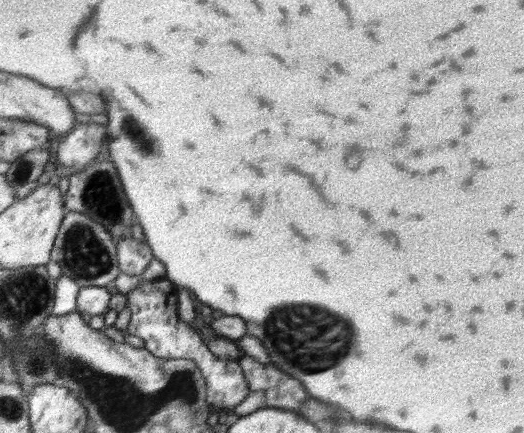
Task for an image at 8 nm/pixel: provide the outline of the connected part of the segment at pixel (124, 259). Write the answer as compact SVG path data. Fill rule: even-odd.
M123 236L116 244L118 266L125 275L141 275L154 258L151 248L133 236Z

